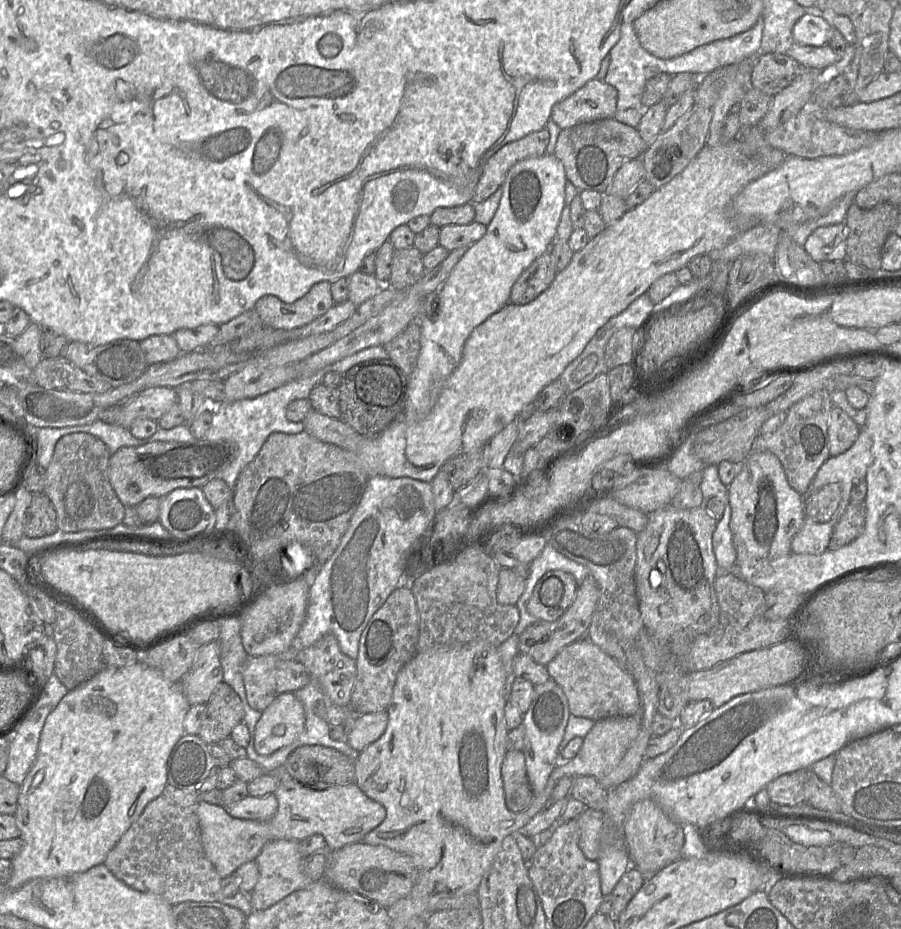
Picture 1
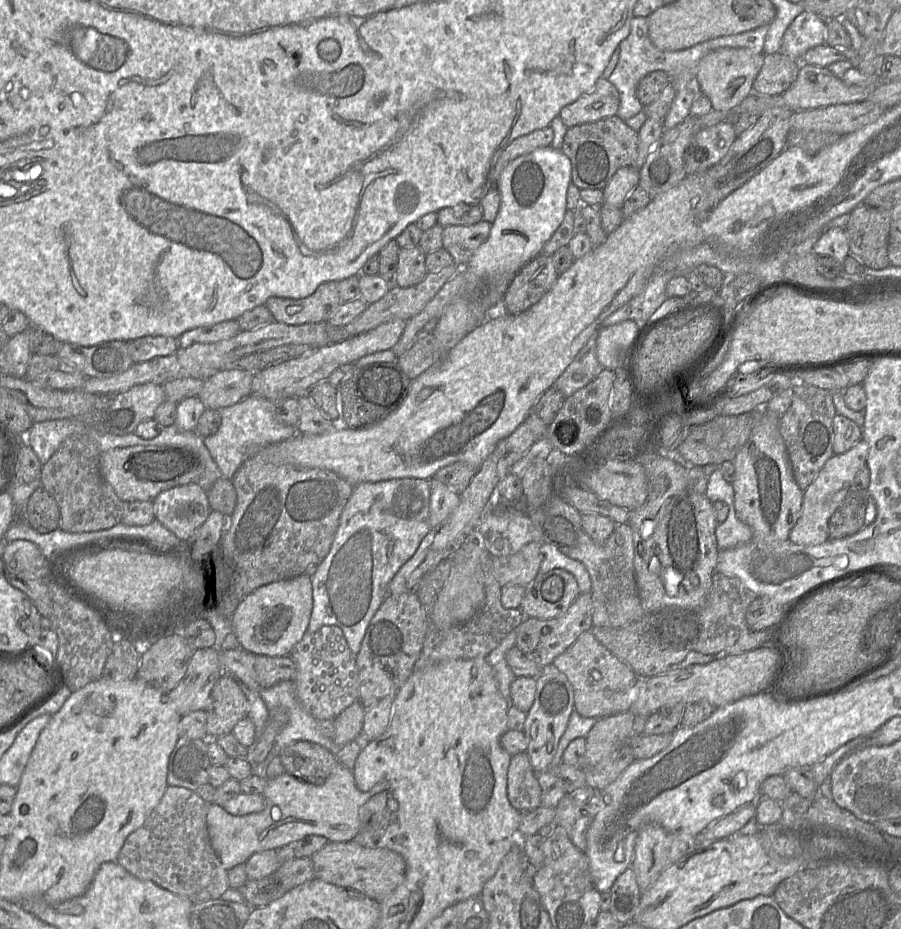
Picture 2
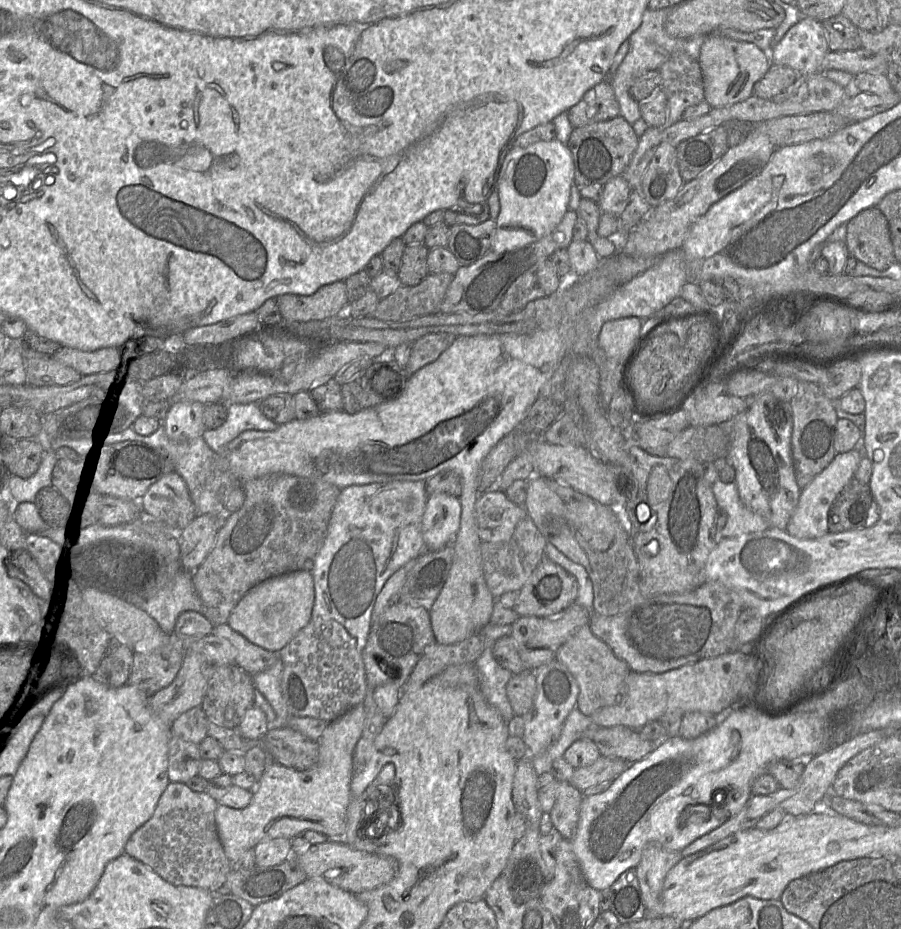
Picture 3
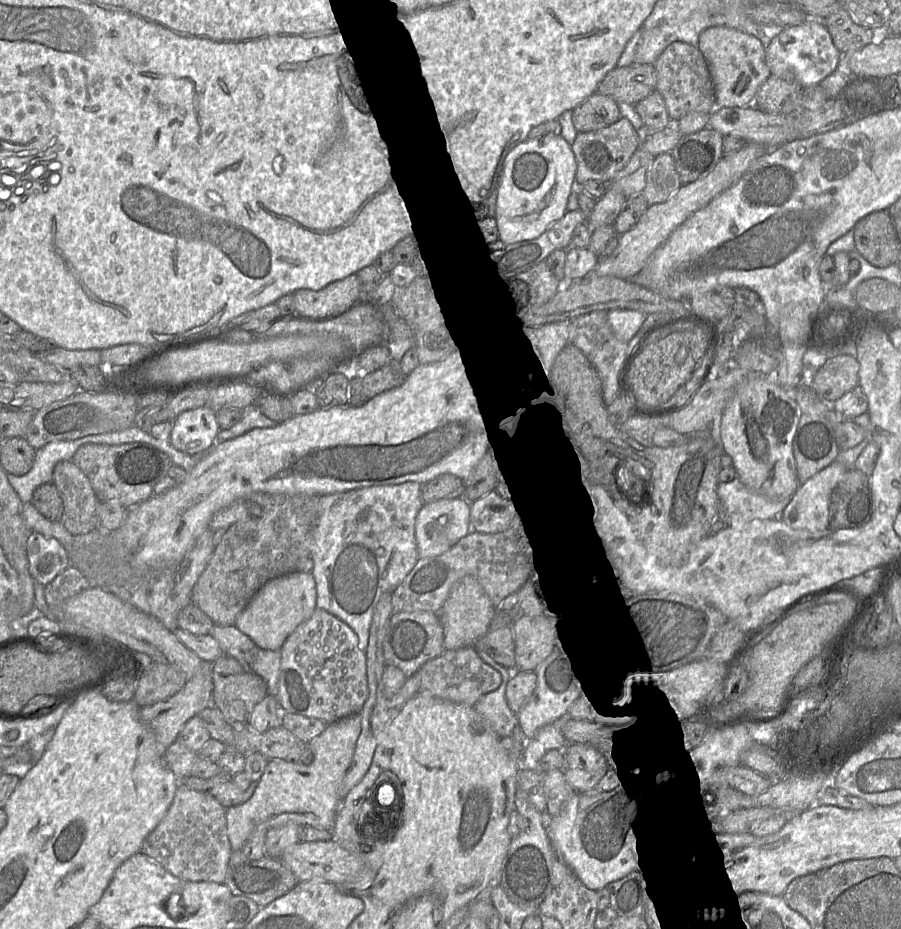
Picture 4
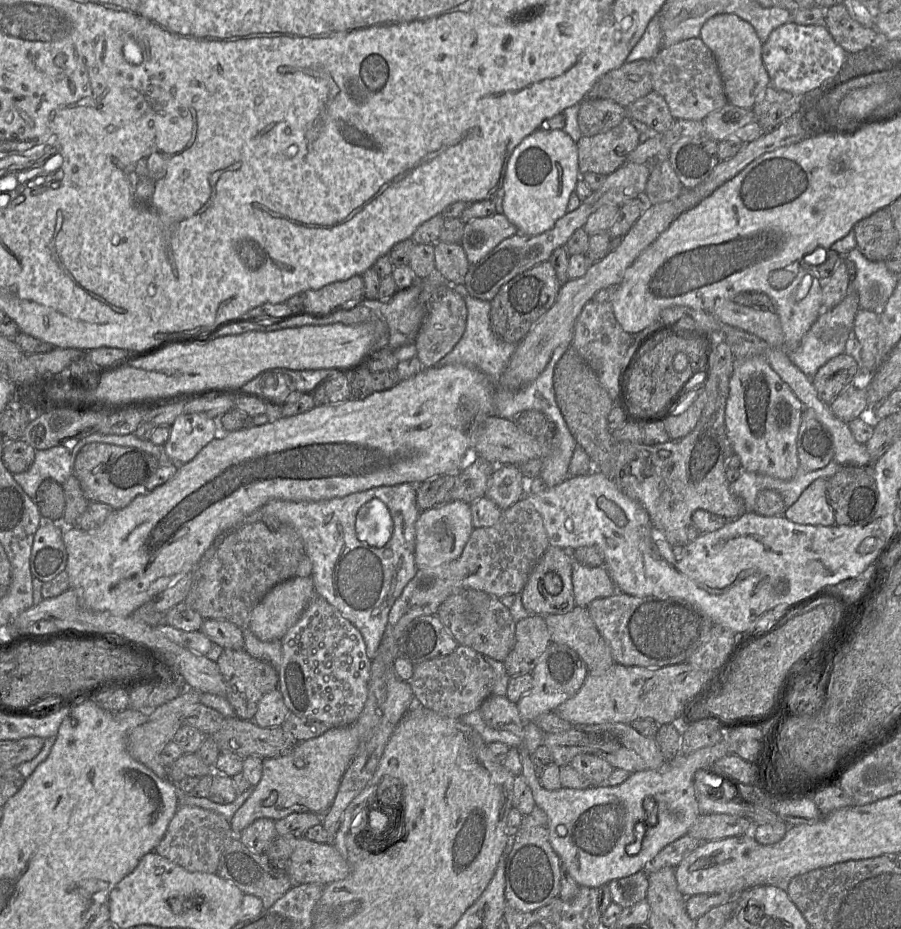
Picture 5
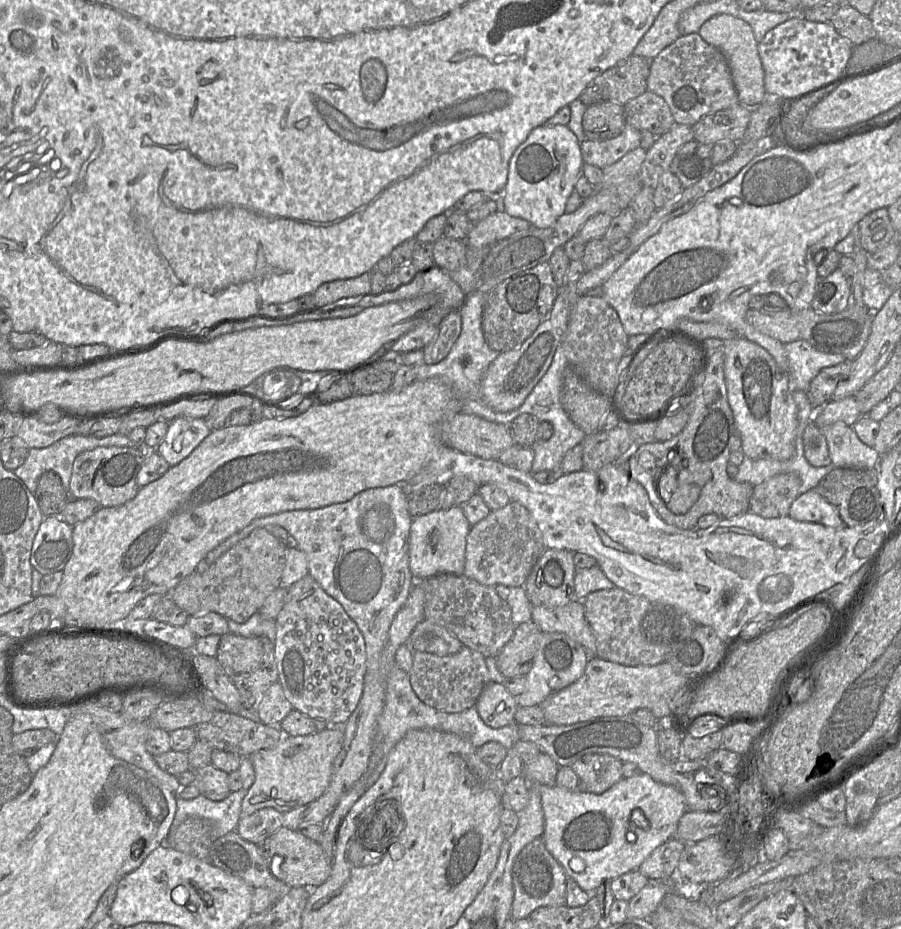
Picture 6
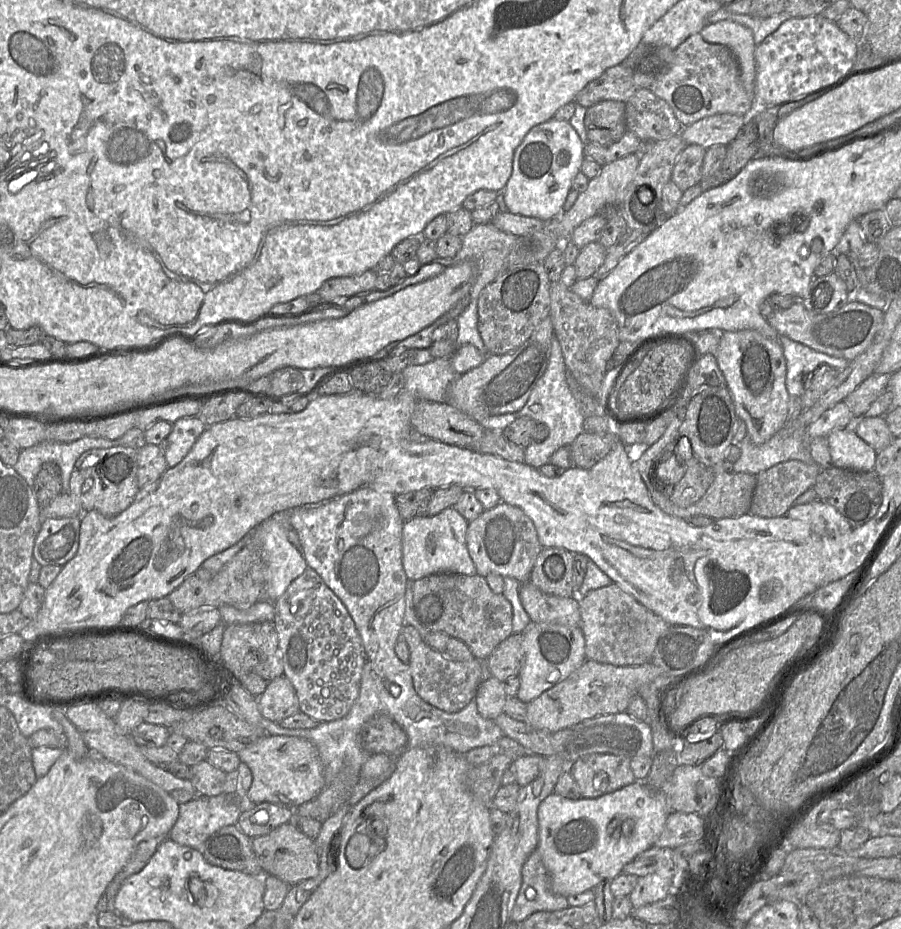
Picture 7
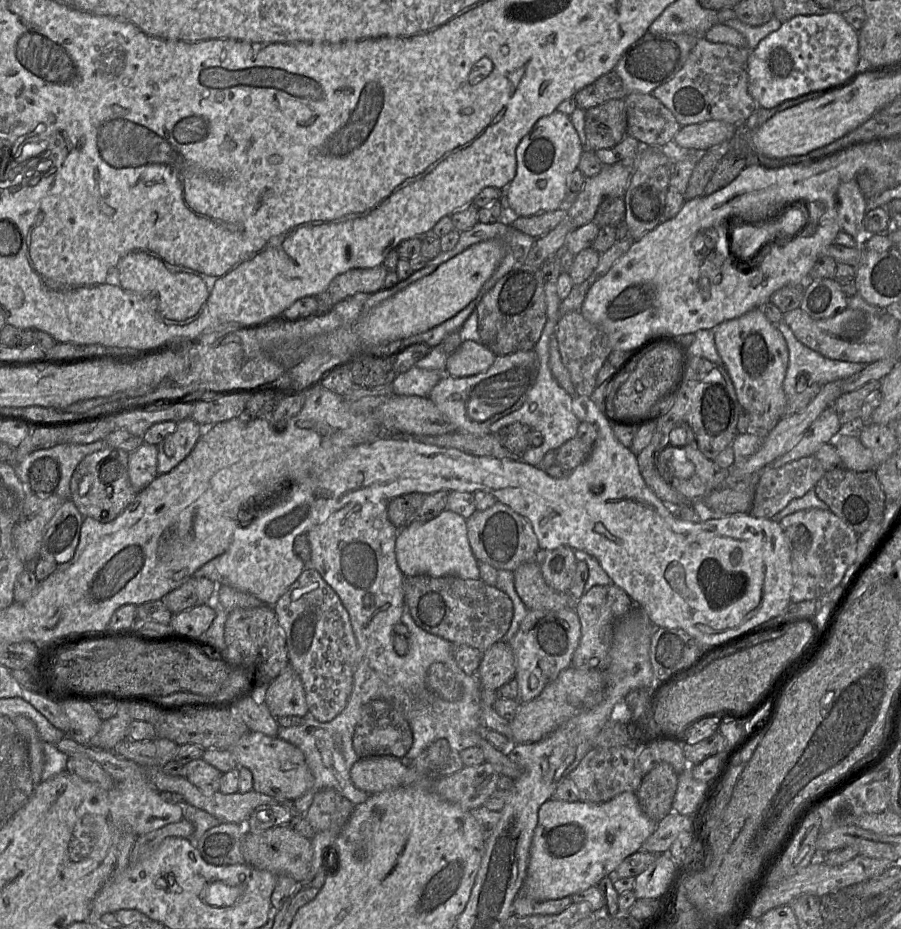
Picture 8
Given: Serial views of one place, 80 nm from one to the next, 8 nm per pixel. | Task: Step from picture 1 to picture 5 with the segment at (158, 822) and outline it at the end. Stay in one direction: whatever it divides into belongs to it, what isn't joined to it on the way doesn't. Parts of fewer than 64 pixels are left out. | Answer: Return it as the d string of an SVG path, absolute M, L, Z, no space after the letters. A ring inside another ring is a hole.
M180 805L154 852L190 872L217 873L224 848L233 839L229 822L213 811Z

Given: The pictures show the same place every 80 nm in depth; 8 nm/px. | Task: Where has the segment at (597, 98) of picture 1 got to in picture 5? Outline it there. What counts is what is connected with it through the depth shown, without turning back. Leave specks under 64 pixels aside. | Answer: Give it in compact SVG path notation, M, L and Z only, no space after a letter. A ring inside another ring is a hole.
M583 99L577 116L582 136L605 133L620 124L626 110L618 103L607 99Z

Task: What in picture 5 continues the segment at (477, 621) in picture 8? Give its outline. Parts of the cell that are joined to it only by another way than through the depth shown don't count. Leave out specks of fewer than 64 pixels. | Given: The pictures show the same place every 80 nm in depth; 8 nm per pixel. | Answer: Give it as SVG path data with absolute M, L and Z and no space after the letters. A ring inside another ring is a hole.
M463 590L449 596L439 607L436 616L449 633L461 646L470 647L483 656L498 662L504 662L515 644L515 626L510 610L500 600L490 594L478 590ZM476 611L480 620L470 624L464 618L464 612Z

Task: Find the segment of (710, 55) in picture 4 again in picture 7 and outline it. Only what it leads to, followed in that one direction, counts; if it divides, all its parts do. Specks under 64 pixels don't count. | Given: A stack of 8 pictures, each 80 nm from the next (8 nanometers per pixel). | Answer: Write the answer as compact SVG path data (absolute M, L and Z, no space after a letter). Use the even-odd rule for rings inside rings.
M720 20L704 26L700 34L706 42L722 44L732 51L739 65L741 83L746 93L754 96L757 45L752 30L734 21Z

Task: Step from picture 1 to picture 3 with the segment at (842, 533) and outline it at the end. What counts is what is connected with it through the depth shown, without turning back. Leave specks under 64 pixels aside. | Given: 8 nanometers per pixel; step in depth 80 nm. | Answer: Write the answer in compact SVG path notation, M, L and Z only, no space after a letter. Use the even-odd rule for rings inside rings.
M853 477L831 505L828 514L829 532L839 533L866 527L870 508L873 517L879 519L879 506L869 484Z

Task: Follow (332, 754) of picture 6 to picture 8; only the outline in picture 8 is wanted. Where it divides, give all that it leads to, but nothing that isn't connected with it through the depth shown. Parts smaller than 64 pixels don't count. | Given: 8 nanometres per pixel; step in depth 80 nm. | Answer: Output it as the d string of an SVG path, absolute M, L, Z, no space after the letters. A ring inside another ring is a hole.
M249 731L231 748L238 767L246 767L252 773L253 790L279 801L294 801L314 785L314 777L306 763L303 752L295 745L260 732Z

